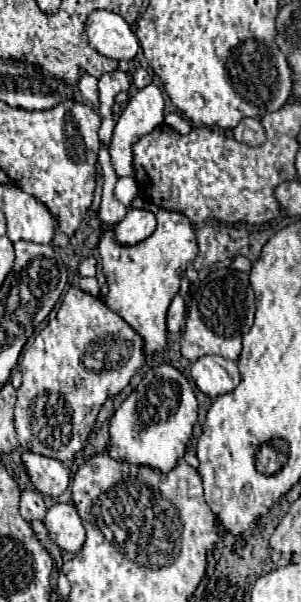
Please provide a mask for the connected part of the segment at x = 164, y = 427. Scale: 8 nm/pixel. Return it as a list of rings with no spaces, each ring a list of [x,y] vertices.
[[[156,365],[148,369],[136,389],[114,411],[108,429],[106,453],[130,465],[146,465],[160,473],[168,473],[178,459],[184,457],[198,419],[198,401],[190,381],[172,365]]]

